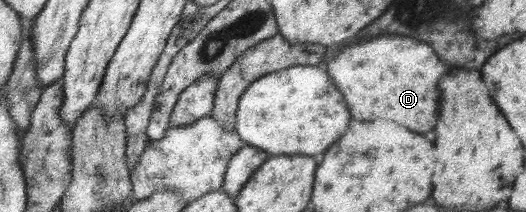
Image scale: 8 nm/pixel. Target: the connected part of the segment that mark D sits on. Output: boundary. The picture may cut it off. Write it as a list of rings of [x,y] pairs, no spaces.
[[[383,34],[343,46],[325,69],[331,71],[331,79],[335,79],[335,85],[343,91],[355,119],[375,121],[385,117],[417,133],[427,133],[437,125],[439,81],[447,73],[447,65],[430,43]]]

